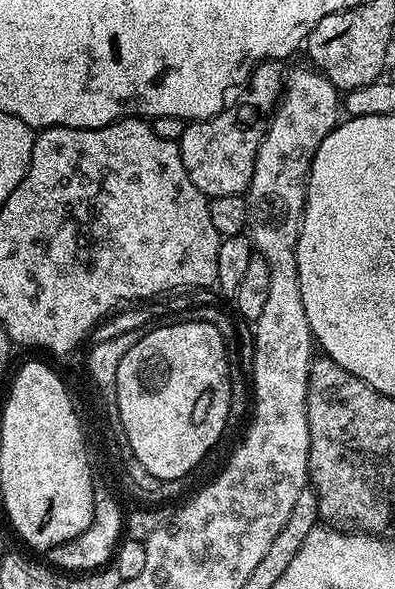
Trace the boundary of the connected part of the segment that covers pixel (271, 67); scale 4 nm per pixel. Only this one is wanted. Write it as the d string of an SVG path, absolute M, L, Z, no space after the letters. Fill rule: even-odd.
M266 61L253 70L241 102L232 109L226 107L207 121L186 124L179 142L183 167L191 175L191 183L206 197L241 195L251 183L255 155L267 128L267 118L277 108L283 92L283 69L276 61Z

